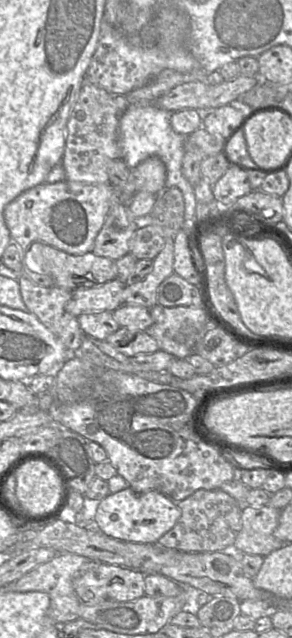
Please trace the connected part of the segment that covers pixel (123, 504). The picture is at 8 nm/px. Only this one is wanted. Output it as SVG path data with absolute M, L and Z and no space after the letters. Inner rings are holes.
M127 487L110 493L102 500L84 499L84 514L80 522L92 525L102 533L125 542L156 544L180 518L181 511L174 501L159 491L135 492Z

